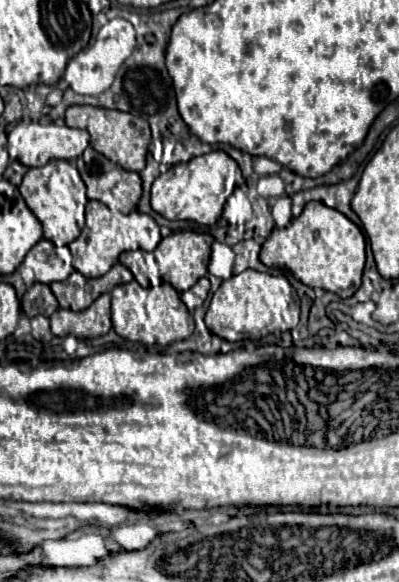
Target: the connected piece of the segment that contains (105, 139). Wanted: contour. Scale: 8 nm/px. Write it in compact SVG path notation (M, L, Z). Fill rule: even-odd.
M70 106L66 110L66 124L70 128L80 128L90 134L90 146L104 154L114 164L124 170L140 172L146 166L146 152L150 146L150 126L146 120L120 110L96 108L96 106Z

